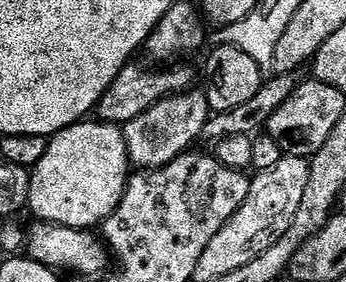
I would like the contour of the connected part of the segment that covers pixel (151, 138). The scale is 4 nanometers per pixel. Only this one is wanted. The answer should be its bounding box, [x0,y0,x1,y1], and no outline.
[123,89,210,169]

